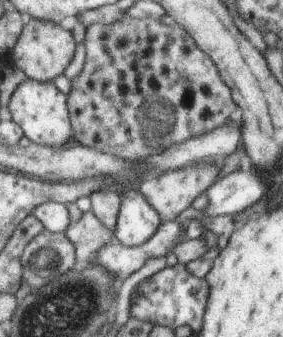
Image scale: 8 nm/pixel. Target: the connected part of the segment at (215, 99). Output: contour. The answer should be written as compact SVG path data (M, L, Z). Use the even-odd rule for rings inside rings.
M124 18L112 24L95 24L91 26L87 42L89 57L85 62L82 73L72 80L72 86L68 95L72 128L75 129L75 137L80 141L80 144L132 162L146 160L149 156L156 156L156 153L164 152L167 148L174 147L175 144L186 143L187 140L195 139L204 133L212 132L212 129L228 124L228 120L232 120L232 116L236 116L236 108L240 108L240 105L236 104L231 87L223 80L215 61L195 43L194 37L189 35L187 28L180 25L173 27L172 24L165 24L162 19Z

